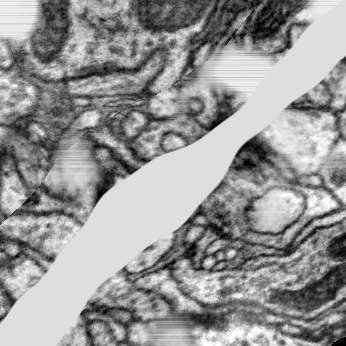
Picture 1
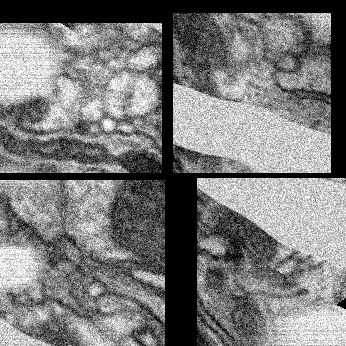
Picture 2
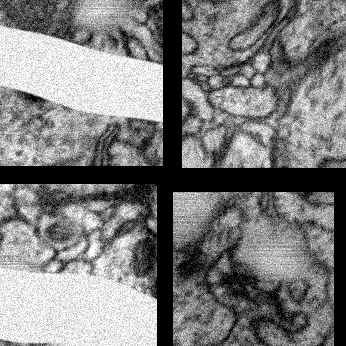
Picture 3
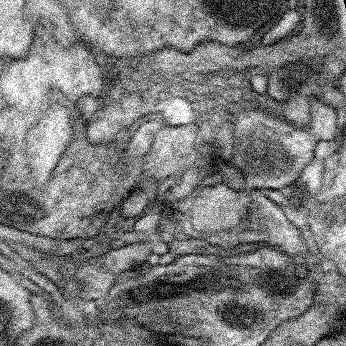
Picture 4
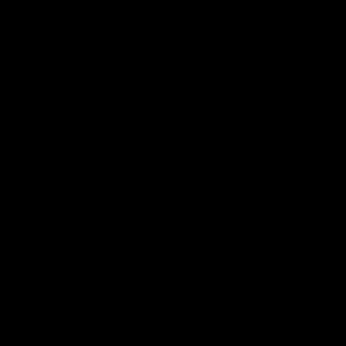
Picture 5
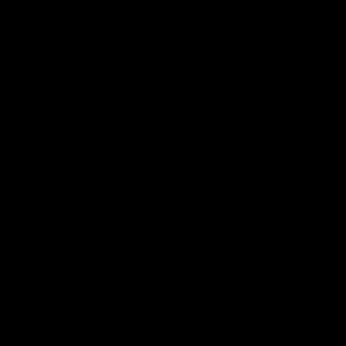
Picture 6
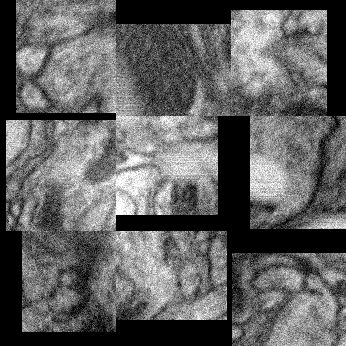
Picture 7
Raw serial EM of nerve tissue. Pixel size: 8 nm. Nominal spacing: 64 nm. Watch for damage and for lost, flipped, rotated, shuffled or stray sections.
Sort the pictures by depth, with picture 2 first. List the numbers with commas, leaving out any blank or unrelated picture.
2, 4, 7, 1, 3

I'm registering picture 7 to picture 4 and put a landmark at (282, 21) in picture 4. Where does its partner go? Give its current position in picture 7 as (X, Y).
(195, 42)

